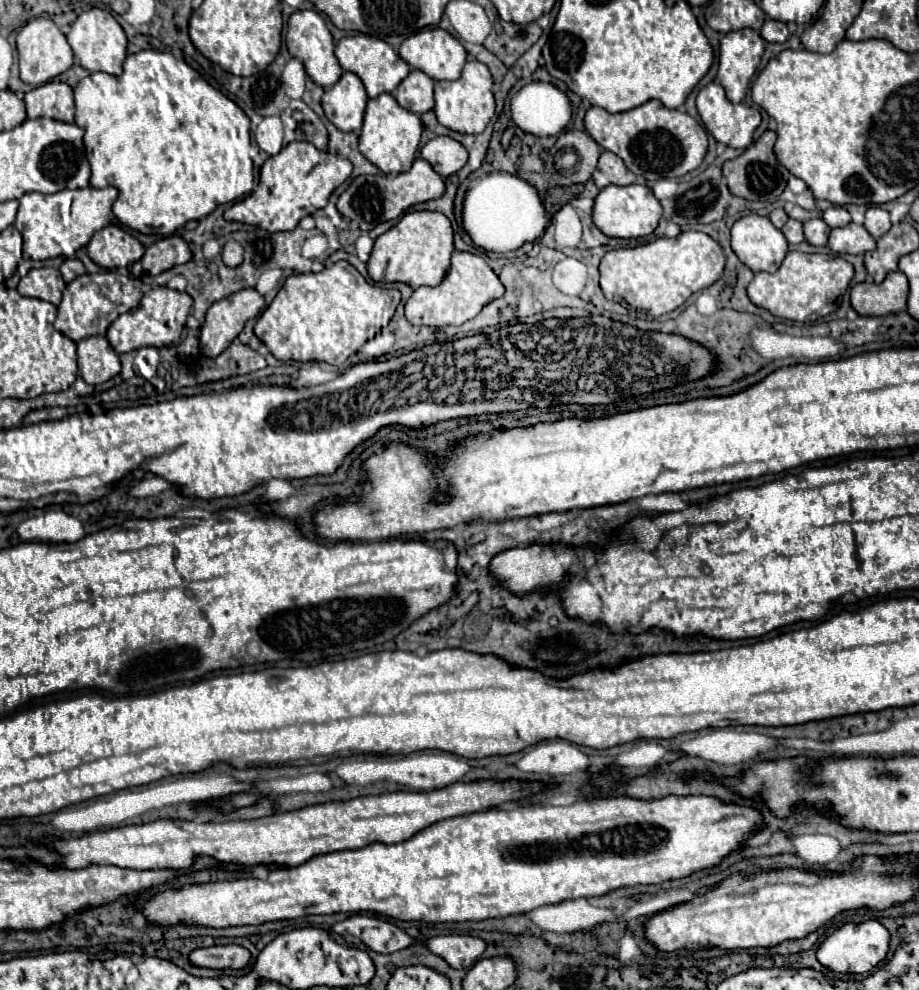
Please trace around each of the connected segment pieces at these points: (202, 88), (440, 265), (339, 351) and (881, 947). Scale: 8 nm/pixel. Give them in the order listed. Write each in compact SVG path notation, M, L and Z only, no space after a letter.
M141 50L129 54L121 76L89 74L75 88L75 108L75 124L85 130L83 142L91 164L91 186L115 186L119 190L113 212L123 226L143 234L169 236L189 220L199 220L253 188L247 114L171 52Z
M413 210L375 240L367 270L373 282L405 282L411 288L437 286L449 270L453 250L453 228L449 218L441 212Z
M339 260L319 274L313 274L313 272L291 274L285 280L283 288L277 292L277 296L273 298L273 302L267 306L267 310L257 320L255 334L277 360L295 360L295 362L317 360L317 362L341 366L369 338L373 338L383 326L389 324L399 300L401 300L399 290L369 284L349 262Z
M867 920L861 924L843 924L831 936L827 936L817 948L817 960L831 972L863 974L877 966L889 950L889 932L879 920Z

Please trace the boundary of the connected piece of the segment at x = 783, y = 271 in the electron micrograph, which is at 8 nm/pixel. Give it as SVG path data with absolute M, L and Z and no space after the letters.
M789 252L775 274L757 272L747 286L747 294L753 304L769 310L777 318L813 322L839 308L843 294L849 290L851 278L853 266L839 255Z

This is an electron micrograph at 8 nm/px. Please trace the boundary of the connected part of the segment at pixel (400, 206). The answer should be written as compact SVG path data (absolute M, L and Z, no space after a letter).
M415 160L411 170L401 174L389 174L389 176L357 176L349 188L339 196L337 210L355 226L359 226L363 232L373 230L377 224L399 218L407 208L441 198L445 194L445 180L429 166L425 160Z

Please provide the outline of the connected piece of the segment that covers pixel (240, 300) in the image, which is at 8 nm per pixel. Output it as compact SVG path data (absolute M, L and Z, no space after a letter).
M243 288L207 310L201 328L201 352L205 356L219 356L243 330L245 322L265 310L265 298L255 288Z

